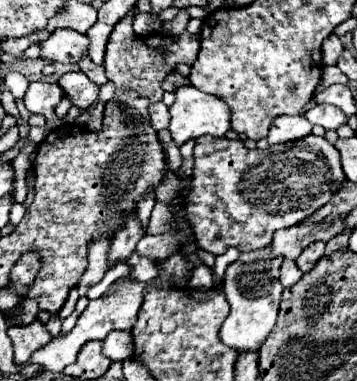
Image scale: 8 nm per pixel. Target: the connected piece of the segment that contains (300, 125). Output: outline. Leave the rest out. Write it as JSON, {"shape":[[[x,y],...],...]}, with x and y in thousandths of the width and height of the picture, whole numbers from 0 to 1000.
{"shape":[[[784,302],[762,318],[756,349],[751,349],[751,375],[807,375],[807,370],[829,370],[846,365],[857,354],[868,354],[874,328],[857,318],[857,307],[812,307],[812,302]]]}

